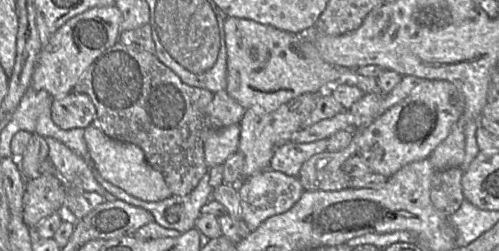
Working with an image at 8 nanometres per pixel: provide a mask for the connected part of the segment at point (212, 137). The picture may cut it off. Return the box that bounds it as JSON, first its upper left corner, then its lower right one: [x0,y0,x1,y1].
[204,124,240,168]

